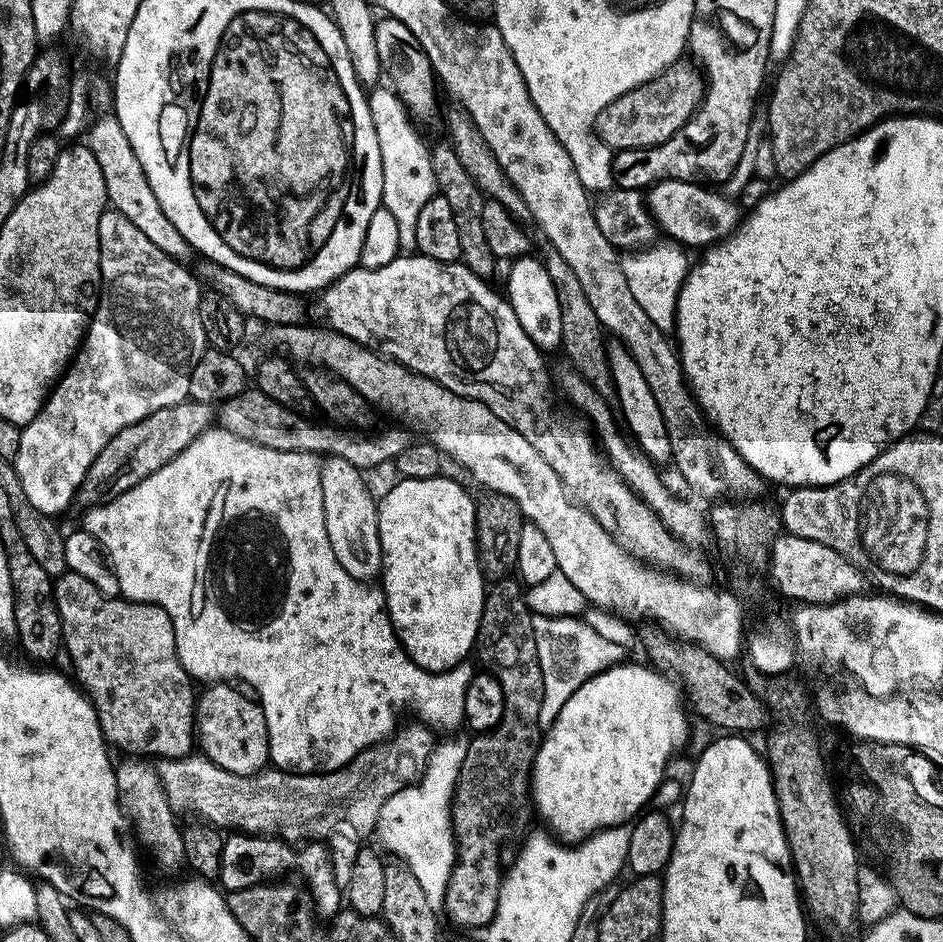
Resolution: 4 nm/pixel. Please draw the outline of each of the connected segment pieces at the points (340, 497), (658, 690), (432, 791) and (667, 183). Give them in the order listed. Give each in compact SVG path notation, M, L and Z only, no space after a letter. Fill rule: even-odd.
M328 458L320 466L320 485L322 486L322 502L324 503L324 521L326 534L330 538L330 546L334 550L334 558L342 562L342 570L350 574L350 578L361 582L372 582L381 575L384 557L380 555L380 535L378 534L378 504L368 493L364 485L361 469L350 462Z
M621 662L615 667L607 668L600 671L595 676L589 677L584 684L574 691L569 701L562 706L561 712L558 714L552 728L546 732L546 735L540 741L540 749L536 755L536 761L532 767L532 779L530 781L530 791L534 801L534 808L537 813L544 815L544 820L549 824L547 827L552 829L557 835L564 834L567 841L574 842L583 839L585 836L591 835L594 831L601 828L615 828L624 826L633 818L639 817L645 811L648 799L656 792L656 787L664 780L664 771L668 768L668 759L672 756L675 748L680 748L688 740L688 720L684 717L684 708L680 705L680 696L676 693L675 679L667 680L663 676L663 671L657 670L655 667L644 664L628 664L629 662Z
M452 736L449 740L444 740L435 745L428 759L428 765L424 767L423 773L415 784L408 785L394 798L382 806L380 817L376 823L375 835L380 836L380 840L392 851L391 855L395 859L405 861L410 870L414 870L414 878L430 894L443 893L444 887L448 884L448 875L452 872L452 866L456 862L456 844L452 838L452 793L456 790L456 783L460 780L462 762L466 758L469 737Z
M660 180L646 192L647 211L655 223L656 220L660 223L661 230L673 236L677 245L689 244L699 250L719 244L736 232L742 220L742 212L740 216L736 203L735 199L716 190L705 190L699 183L690 180Z

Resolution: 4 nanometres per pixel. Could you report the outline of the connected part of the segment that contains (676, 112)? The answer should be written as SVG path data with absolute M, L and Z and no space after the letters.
M665 70L657 79L639 84L634 90L610 102L610 106L599 109L594 116L595 139L605 149L623 150L657 148L662 142L671 138L676 133L674 126L682 127L697 109L692 105L692 86L685 83L672 88L672 74L671 71Z

